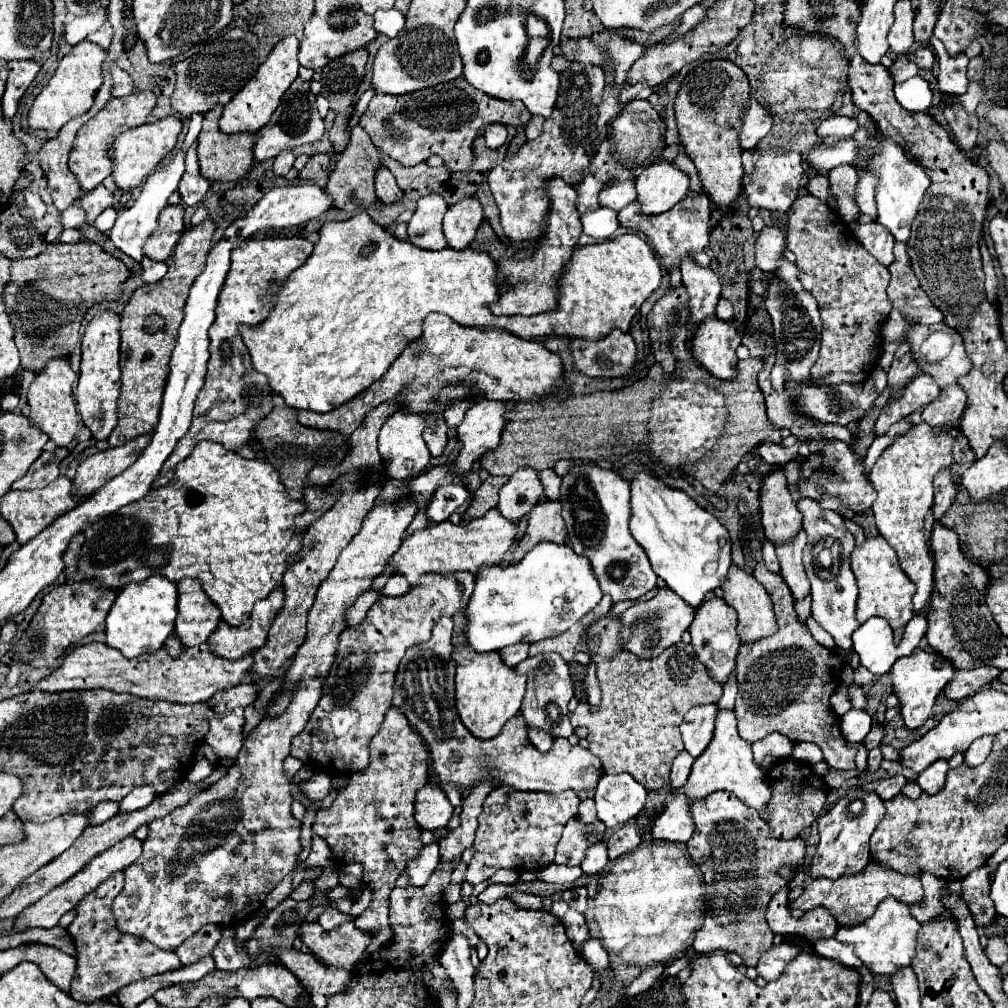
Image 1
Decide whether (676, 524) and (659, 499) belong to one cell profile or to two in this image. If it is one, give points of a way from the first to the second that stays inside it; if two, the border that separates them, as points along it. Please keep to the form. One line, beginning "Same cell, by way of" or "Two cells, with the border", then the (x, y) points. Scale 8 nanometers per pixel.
Same cell, by way of (673, 525)

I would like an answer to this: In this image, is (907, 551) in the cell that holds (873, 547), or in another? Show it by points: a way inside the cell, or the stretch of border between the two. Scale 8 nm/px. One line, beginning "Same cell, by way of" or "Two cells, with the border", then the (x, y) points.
Two cells, with the border (879, 535), (882, 535), (896, 551), (902, 570), (915, 584), (916, 593), (912, 598), (915, 613)

